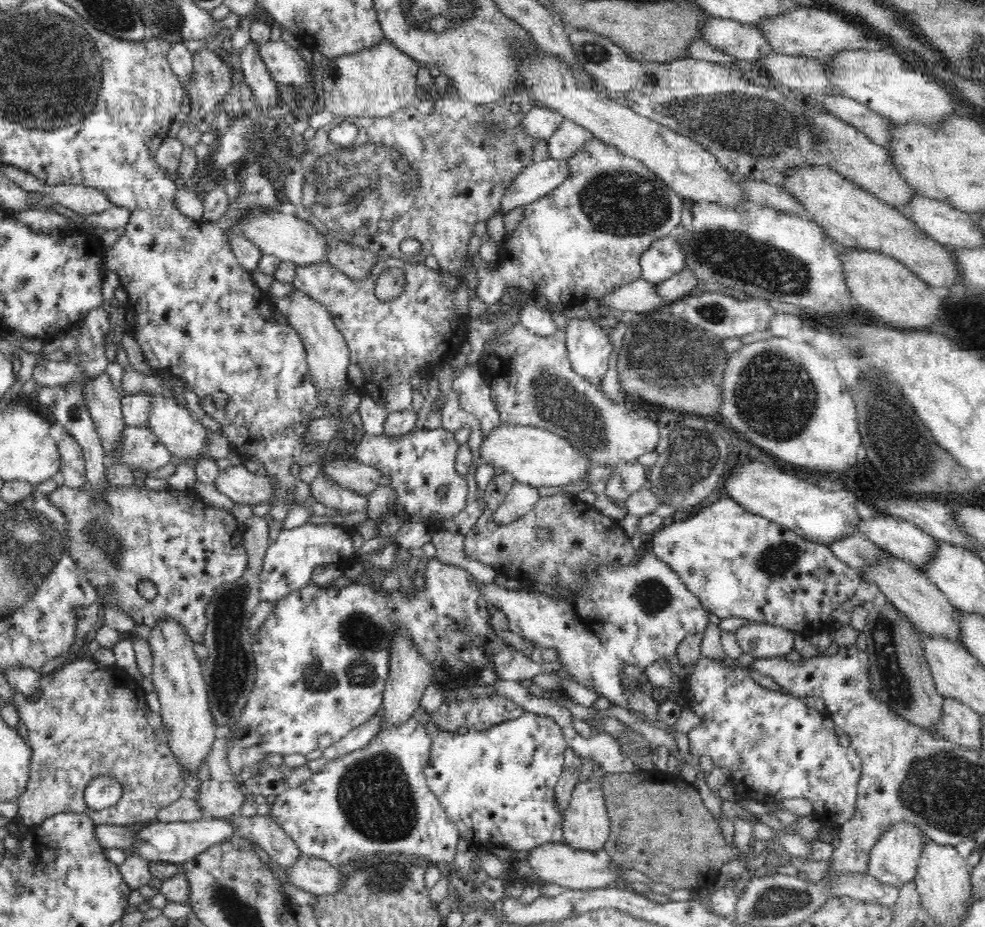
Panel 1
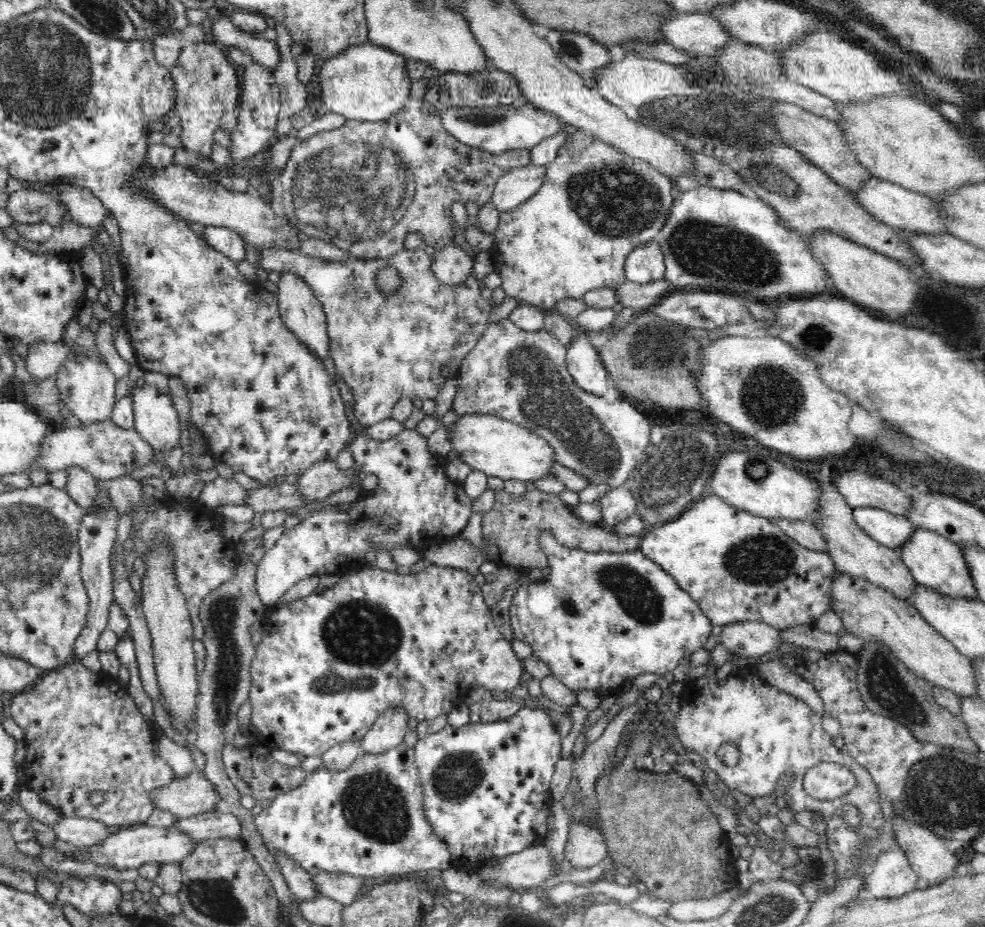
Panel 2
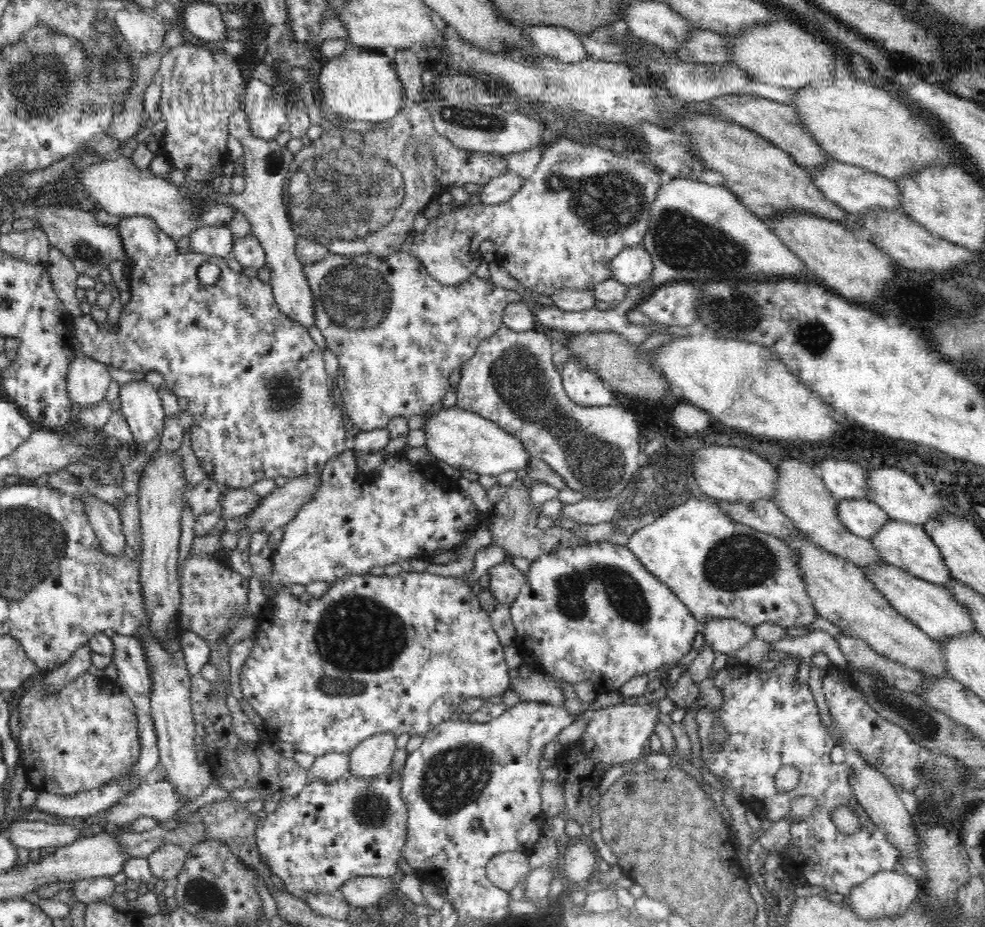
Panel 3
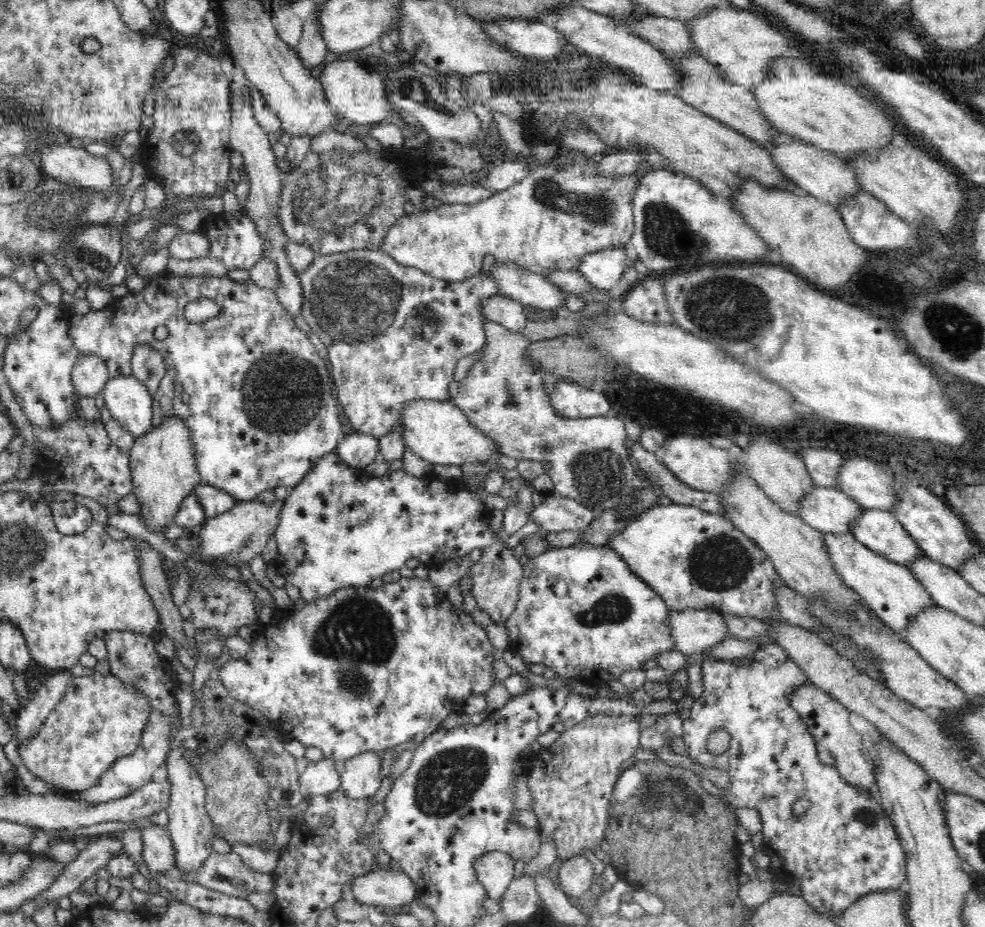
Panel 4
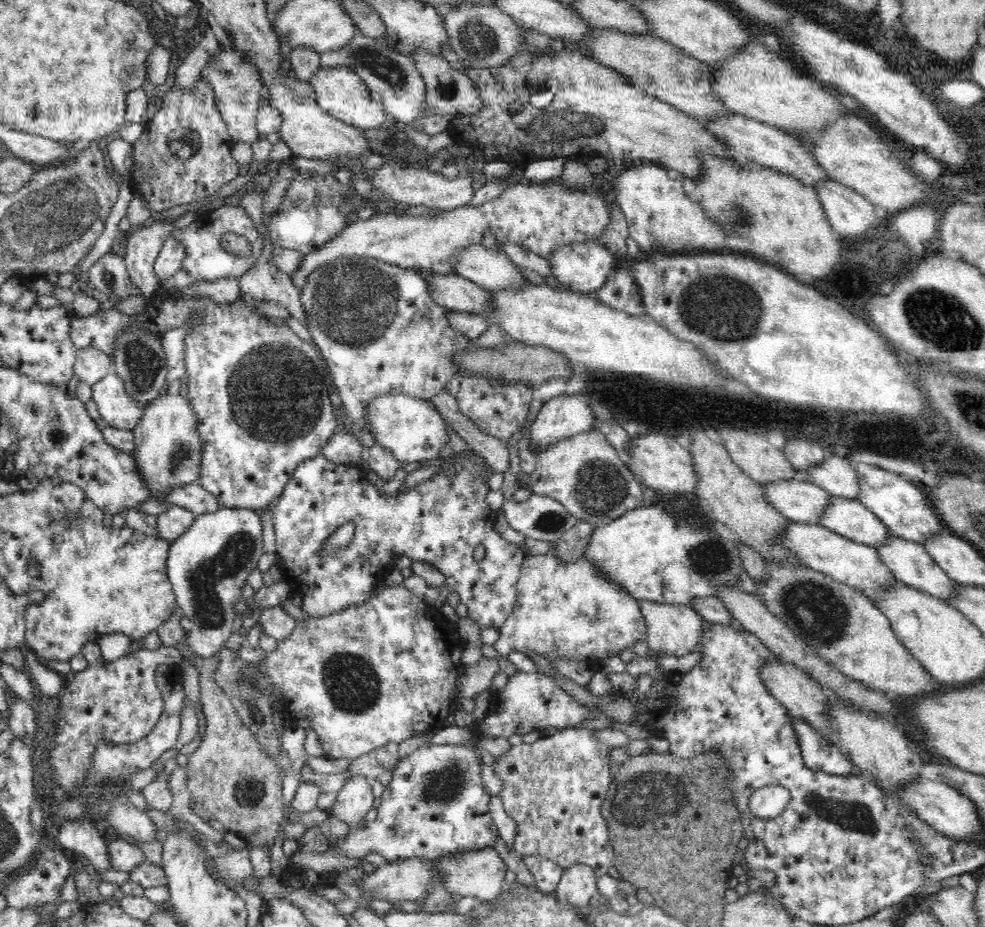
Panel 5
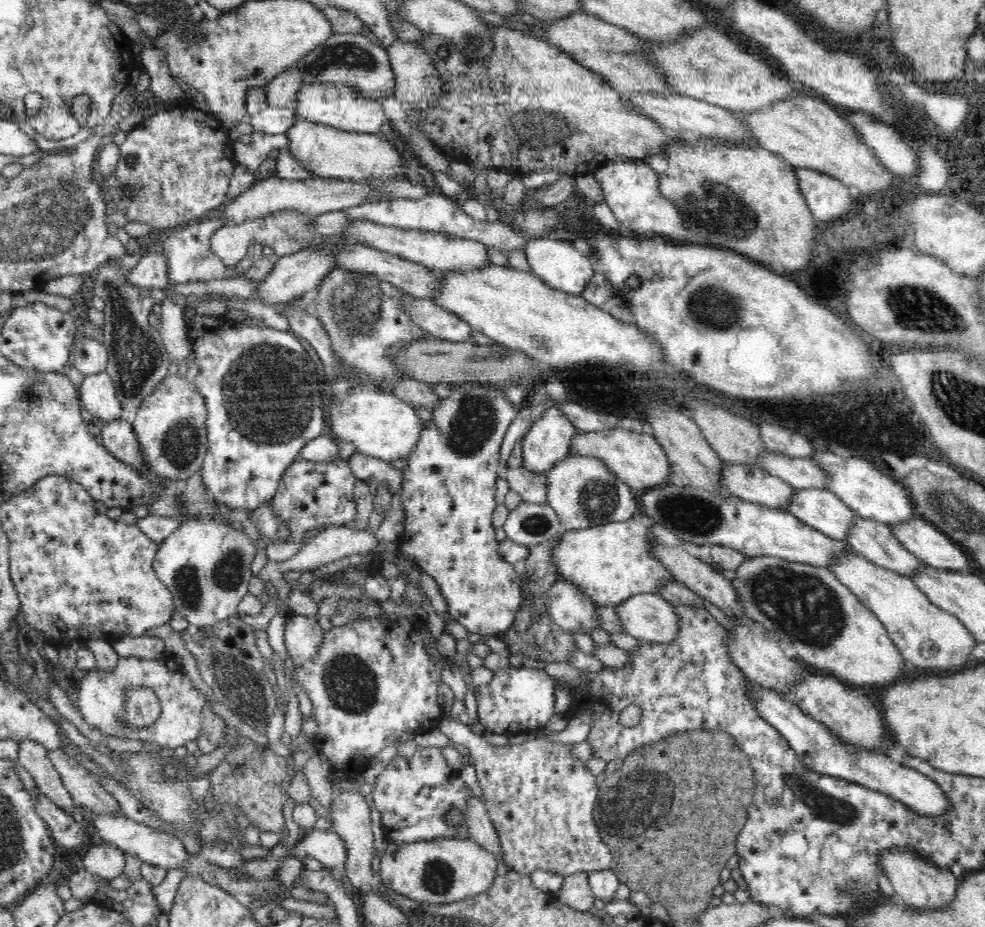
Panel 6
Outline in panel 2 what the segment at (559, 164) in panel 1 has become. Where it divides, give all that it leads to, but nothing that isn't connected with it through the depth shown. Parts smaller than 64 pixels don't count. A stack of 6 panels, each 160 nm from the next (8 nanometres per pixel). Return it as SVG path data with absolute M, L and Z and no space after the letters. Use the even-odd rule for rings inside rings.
M532 163L511 169L501 176L492 190L491 202L499 210L512 210L524 204L532 194L538 192L546 176L543 166Z

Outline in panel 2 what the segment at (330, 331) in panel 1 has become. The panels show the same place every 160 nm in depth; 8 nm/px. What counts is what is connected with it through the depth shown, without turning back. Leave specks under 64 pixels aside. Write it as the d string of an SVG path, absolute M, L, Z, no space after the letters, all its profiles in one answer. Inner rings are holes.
M285 271L280 273L280 280L276 284L278 291L276 293L279 305L279 313L286 327L298 336L301 342L305 344L321 359L330 351L329 334L327 333L327 316L324 314L322 304L316 299L312 289L304 281L304 278L296 273Z

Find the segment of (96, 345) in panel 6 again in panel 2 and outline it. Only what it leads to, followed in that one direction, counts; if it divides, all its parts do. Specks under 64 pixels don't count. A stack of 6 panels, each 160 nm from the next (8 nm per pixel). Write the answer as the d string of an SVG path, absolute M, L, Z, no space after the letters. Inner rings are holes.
M68 356L55 373L58 391L62 402L71 411L76 422L100 423L109 420L117 402L115 398L116 377L102 360L88 357Z

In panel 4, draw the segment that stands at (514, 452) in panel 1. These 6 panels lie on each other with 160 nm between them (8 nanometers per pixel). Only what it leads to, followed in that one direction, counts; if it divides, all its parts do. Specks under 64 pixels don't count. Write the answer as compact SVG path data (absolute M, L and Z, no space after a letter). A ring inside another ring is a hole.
M417 399L405 403L400 414L400 426L403 427L400 435L404 439L404 448L409 448L426 462L460 466L476 460L484 462L499 454L496 443L476 430L452 400L439 402Z

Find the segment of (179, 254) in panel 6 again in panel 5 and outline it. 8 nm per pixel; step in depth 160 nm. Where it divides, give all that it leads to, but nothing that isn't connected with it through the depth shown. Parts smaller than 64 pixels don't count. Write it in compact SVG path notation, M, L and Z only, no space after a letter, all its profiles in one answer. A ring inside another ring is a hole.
M234 201L218 209L200 211L194 222L190 222L186 228L174 228L168 237L176 239L178 243L184 245L186 257L182 262L181 269L184 269L196 281L210 282L220 278L240 279L242 275L248 274L258 264L263 252L263 243L254 221L248 216L246 209ZM228 231L235 232L248 240L251 246L250 256L233 256L220 247L220 238L222 238L222 234L226 234Z

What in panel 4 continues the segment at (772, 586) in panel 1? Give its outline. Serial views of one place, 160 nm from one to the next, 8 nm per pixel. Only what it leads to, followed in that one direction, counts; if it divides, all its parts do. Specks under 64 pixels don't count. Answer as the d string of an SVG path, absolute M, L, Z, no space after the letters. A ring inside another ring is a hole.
M672 503L667 506L650 506L622 530L610 534L606 546L620 555L630 571L658 593L668 608L674 611L692 608L766 618L777 606L772 584L785 584L764 551L738 531L732 522L724 519L722 514L713 515L692 505Z

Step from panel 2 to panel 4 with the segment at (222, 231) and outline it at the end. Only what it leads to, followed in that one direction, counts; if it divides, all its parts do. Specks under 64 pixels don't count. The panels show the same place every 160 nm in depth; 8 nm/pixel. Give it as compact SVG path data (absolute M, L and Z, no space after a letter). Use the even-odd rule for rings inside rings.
M180 232L168 244L169 259L180 259L195 262L195 259L206 257L210 251L210 241L204 233Z

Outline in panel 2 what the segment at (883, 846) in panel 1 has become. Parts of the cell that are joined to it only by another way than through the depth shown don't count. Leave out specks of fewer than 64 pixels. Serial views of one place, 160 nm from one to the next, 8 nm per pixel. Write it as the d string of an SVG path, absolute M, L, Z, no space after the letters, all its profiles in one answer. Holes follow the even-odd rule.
M900 848L881 854L870 873L860 892L870 893L876 899L904 896L916 890L919 879Z

